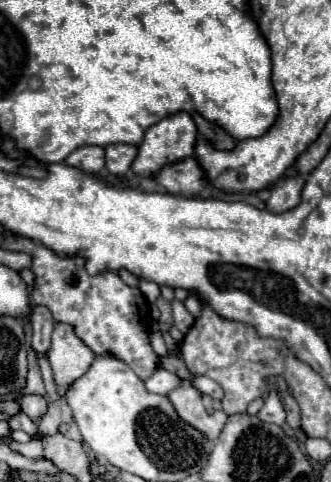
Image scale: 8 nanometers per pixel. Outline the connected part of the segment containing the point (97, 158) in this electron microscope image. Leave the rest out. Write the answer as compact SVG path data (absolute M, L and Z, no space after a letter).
M83 146L65 158L65 164L87 174L99 174L105 168L105 150L101 146Z

